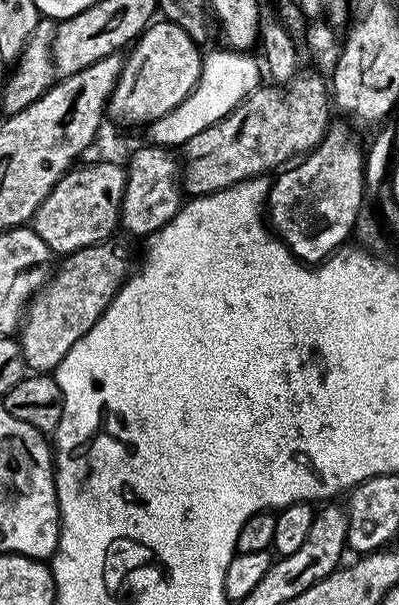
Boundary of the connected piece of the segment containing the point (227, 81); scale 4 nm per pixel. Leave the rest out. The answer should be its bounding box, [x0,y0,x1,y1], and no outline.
[149,49,264,149]

